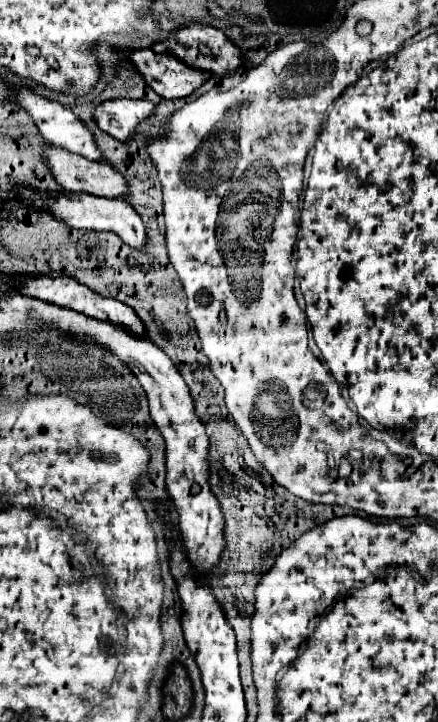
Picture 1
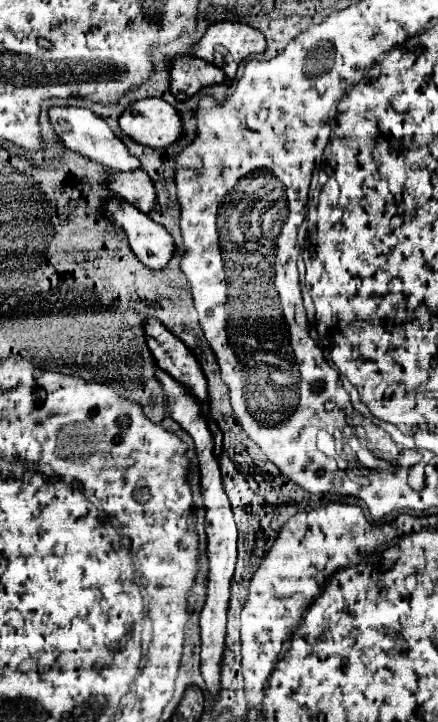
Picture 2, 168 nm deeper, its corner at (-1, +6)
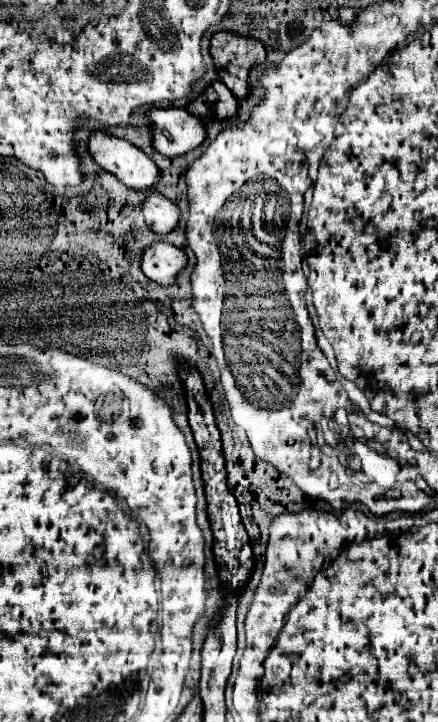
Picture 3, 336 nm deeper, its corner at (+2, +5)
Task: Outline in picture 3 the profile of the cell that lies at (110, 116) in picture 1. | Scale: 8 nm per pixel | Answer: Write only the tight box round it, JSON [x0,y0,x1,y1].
[145,109,205,157]

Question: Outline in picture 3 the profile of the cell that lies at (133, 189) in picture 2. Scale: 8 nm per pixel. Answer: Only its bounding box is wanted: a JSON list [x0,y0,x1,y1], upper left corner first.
[141,193,179,233]

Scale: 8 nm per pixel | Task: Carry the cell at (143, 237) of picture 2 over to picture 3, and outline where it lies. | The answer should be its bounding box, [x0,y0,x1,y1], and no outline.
[141,241,187,285]

